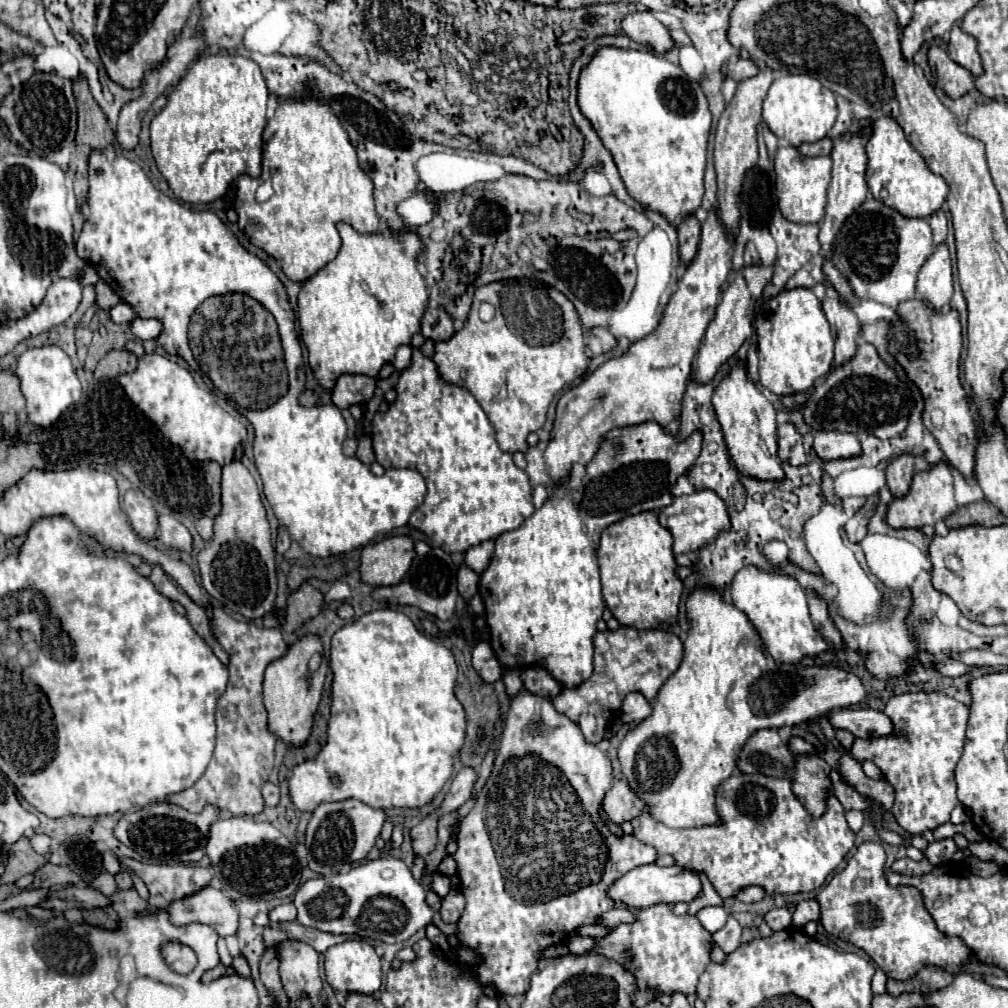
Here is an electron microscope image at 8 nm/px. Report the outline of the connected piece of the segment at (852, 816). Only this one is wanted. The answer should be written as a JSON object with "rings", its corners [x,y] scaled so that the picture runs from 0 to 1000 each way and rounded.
{"rings":[[[842,804],[838,808],[839,814],[847,826],[851,826],[857,816],[857,809],[854,805]]]}

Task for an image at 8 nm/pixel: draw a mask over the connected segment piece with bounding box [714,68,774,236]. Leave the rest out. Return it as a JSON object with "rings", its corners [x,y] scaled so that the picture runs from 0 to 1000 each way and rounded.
{"rings":[[[764,67],[754,69],[750,75],[736,79],[730,87],[728,97],[720,103],[720,109],[714,115],[708,139],[708,165],[712,175],[712,208],[714,218],[720,228],[730,234],[734,226],[734,208],[732,208],[732,192],[738,179],[738,171],[752,161],[752,145],[750,145],[750,127],[756,119],[756,101],[762,93],[762,87],[768,81],[768,71]]]}

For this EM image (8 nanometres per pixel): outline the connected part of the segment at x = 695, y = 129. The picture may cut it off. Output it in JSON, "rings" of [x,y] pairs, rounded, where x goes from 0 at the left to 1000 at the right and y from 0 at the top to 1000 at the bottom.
{"rings":[[[597,46],[573,75],[573,105],[585,119],[601,149],[607,153],[621,188],[631,200],[659,212],[667,222],[694,206],[706,115],[694,83],[681,75],[673,63],[667,63],[659,56],[645,50]]]}

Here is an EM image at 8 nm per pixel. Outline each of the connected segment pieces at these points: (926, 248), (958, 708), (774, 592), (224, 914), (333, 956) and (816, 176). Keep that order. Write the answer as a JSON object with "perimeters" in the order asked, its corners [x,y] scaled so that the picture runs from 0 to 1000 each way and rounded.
{"perimeters":[[[[863,196],[833,226],[823,258],[853,298],[889,304],[909,294],[911,268],[925,250],[925,228],[917,216],[899,216],[873,198]]],[[[911,687],[911,688],[885,690],[877,702],[877,708],[885,714],[887,726],[883,730],[873,730],[863,734],[849,732],[843,746],[851,756],[865,754],[875,764],[877,772],[887,780],[889,794],[885,808],[897,825],[903,825],[907,829],[907,827],[915,827],[917,823],[927,823],[929,819],[938,817],[942,813],[942,806],[950,798],[946,762],[956,744],[960,702],[954,696],[933,687]]],[[[744,560],[728,571],[724,579],[724,591],[728,601],[744,613],[744,617],[756,631],[762,649],[770,657],[792,657],[796,651],[808,651],[823,643],[823,639],[806,621],[800,585],[796,585],[788,571],[776,565],[758,567]]],[[[206,879],[192,889],[187,889],[179,895],[171,895],[169,911],[173,917],[188,917],[198,915],[210,919],[216,929],[232,929],[236,925],[236,903],[218,883]]],[[[343,933],[323,944],[323,974],[337,986],[377,982],[377,950],[363,933]]],[[[774,145],[768,156],[768,170],[774,210],[784,220],[792,220],[792,222],[813,220],[819,208],[819,188],[823,183],[825,157],[823,155],[802,157],[802,155],[794,155],[792,147],[788,145]]]]}

